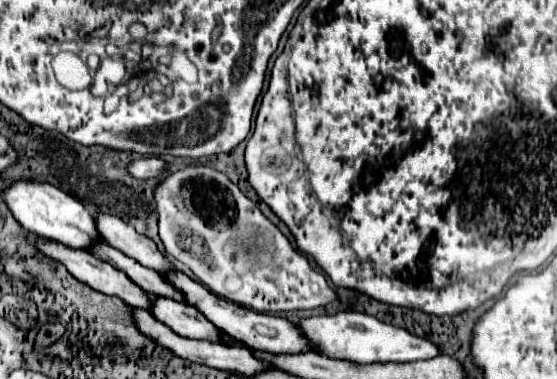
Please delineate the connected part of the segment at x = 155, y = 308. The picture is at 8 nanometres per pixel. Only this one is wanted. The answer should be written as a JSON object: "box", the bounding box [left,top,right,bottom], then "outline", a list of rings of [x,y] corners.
{"box":[149,295,215,341],"outline":[[[151,295],[151,307],[149,307],[151,315],[165,323],[167,327],[171,327],[177,335],[189,337],[189,339],[207,339],[207,341],[215,341],[215,325],[207,319],[203,319],[203,315],[199,311],[195,311],[195,307],[187,307],[187,303],[177,303],[177,299],[167,299],[161,295]]]}

